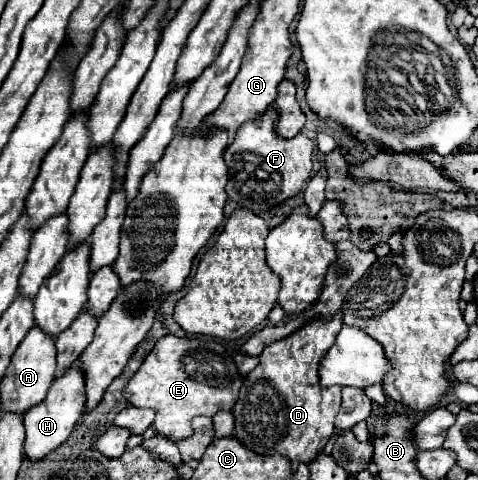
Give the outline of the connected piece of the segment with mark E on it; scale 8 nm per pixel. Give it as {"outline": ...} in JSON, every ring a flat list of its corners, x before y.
{"outline":[[164,336,150,350,140,370,130,378,124,390,128,404,136,408,156,410,154,430,178,442,192,432,194,416,214,416,220,410,232,410,238,400,238,390,242,386,242,376,236,370,232,356,226,346,214,338,178,338]]}

